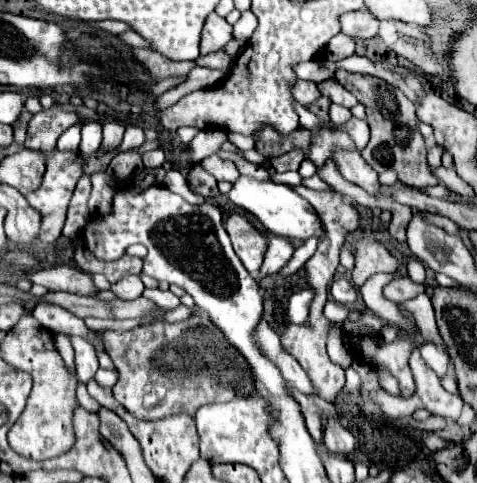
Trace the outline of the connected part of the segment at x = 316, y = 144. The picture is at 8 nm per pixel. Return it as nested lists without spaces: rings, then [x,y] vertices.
[[[331,130],[313,132],[309,160],[317,168],[321,168],[331,158],[331,154],[337,152],[337,148],[341,148],[341,150],[355,150],[355,144],[351,142],[351,138],[345,132],[331,132]]]

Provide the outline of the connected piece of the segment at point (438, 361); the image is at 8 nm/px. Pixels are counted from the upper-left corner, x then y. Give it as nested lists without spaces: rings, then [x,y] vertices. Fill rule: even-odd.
[[[423,344],[423,346],[421,346],[421,356],[423,356],[425,364],[427,364],[439,378],[445,376],[447,368],[449,368],[449,356],[447,356],[443,350],[439,350],[435,344]]]

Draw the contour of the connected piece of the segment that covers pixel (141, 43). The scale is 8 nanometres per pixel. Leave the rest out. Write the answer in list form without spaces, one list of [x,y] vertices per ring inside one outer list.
[[[133,31],[122,32],[119,38],[127,45],[137,48],[150,49],[150,44],[139,34]]]

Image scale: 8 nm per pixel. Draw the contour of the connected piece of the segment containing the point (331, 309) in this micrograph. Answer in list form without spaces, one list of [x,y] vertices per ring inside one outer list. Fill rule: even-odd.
[[[329,300],[325,304],[325,318],[331,322],[343,324],[351,316],[351,312],[353,312],[353,306],[345,306],[345,304],[339,304],[335,300]]]

